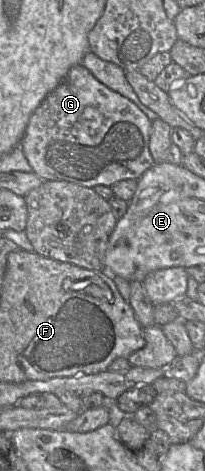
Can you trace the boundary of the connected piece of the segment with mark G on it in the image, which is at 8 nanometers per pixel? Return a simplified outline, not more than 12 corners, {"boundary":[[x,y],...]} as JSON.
{"boundary":[[84,66],[19,147],[44,181],[88,188],[155,164],[152,121]]}

